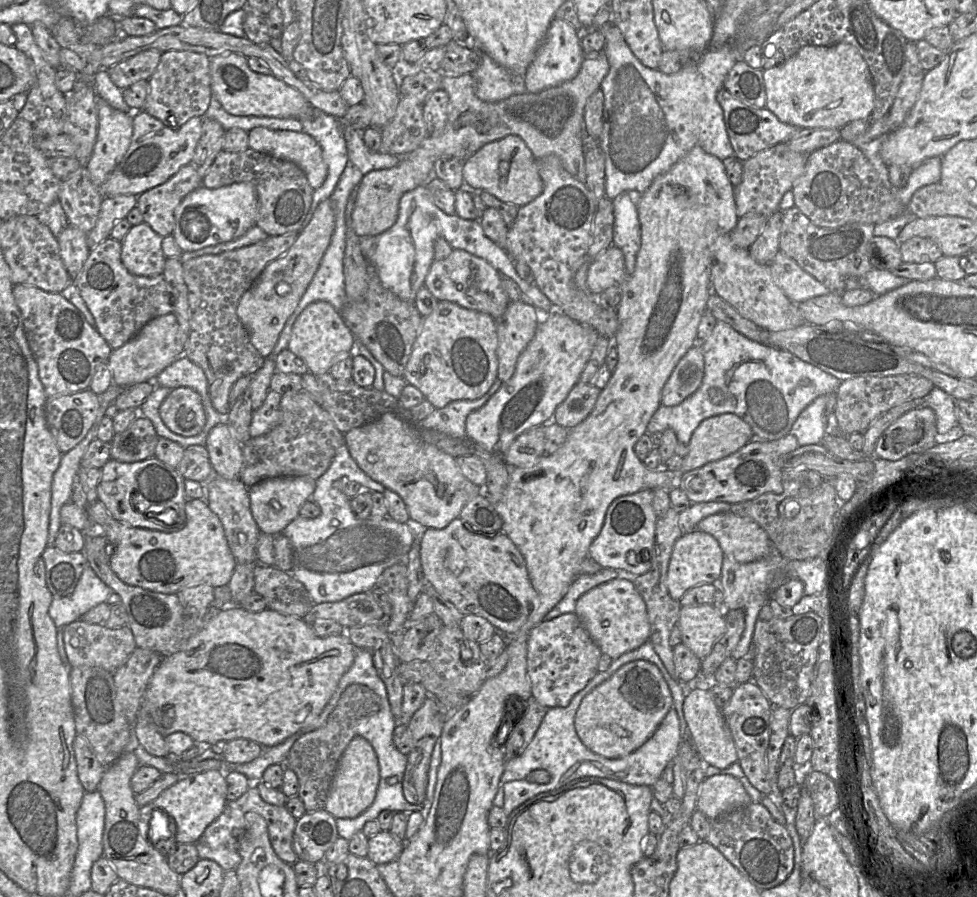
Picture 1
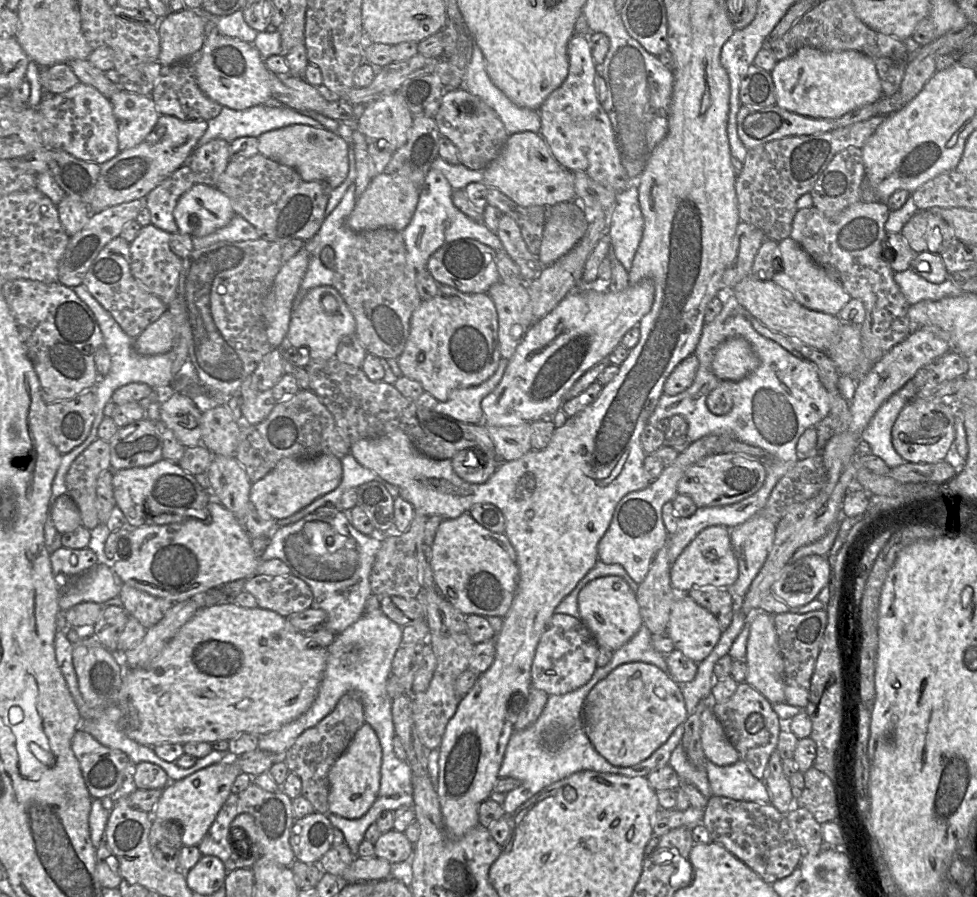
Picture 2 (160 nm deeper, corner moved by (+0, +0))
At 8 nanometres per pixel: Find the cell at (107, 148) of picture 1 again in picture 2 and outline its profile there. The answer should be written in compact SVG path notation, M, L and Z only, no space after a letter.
M121 89L110 97L118 122L118 148L127 150L139 145L152 131L160 114L151 96Z

